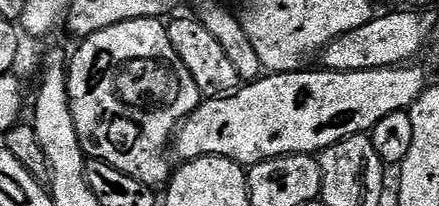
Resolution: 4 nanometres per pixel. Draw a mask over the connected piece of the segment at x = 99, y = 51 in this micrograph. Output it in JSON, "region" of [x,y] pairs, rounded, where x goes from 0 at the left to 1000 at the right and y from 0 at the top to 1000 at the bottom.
{"region":[[[310,97],[308,107],[271,107],[271,126],[253,126],[244,146],[226,146],[226,165],[196,175],[182,199],[175,257],[162,272],[153,311],[153,364],[157,374],[157,510],[162,515],[162,573],[171,573],[171,631],[180,650],[185,723],[205,777],[244,786],[262,825],[326,883],[335,908],[351,922],[383,898],[390,869],[390,811],[385,777],[376,762],[376,714],[387,714],[390,665],[415,583],[424,583],[442,534],[462,500],[462,471],[453,417],[444,417],[444,379],[435,379],[435,340],[417,320],[417,282],[399,262],[399,223],[390,223],[383,131],[367,97]]]}

